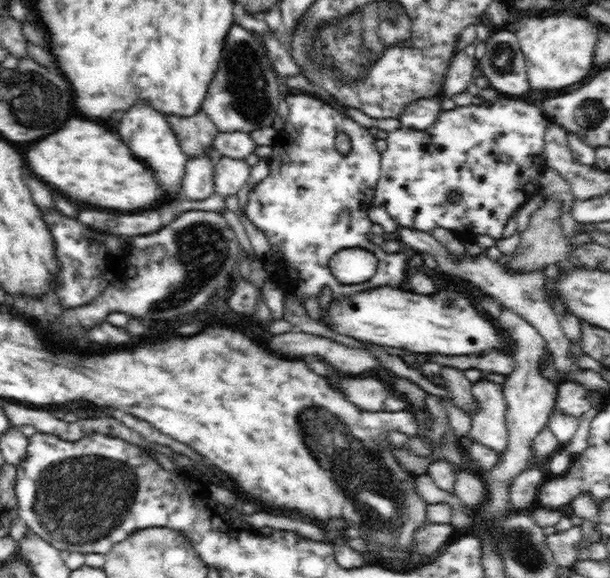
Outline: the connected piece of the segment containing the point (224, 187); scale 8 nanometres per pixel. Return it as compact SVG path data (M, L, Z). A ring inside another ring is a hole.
M222 156L214 168L215 193L222 198L236 195L248 181L251 167L247 160L235 160Z

